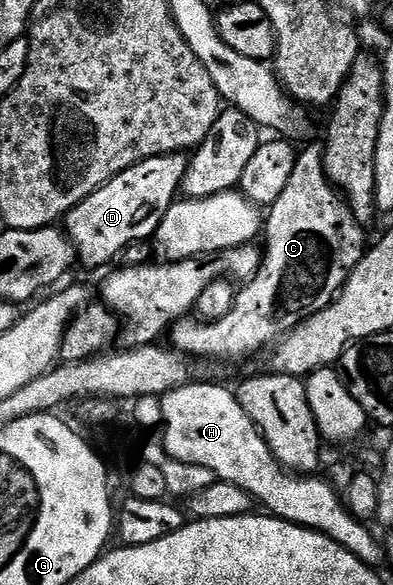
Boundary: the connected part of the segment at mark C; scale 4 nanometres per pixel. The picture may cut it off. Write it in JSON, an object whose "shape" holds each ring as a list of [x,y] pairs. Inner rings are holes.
{"shape":[[[308,146],[296,155],[294,173],[286,184],[282,196],[267,211],[266,238],[268,250],[263,251],[256,275],[239,287],[234,304],[226,316],[217,322],[202,322],[195,316],[185,316],[170,327],[170,343],[173,351],[192,358],[213,358],[216,362],[240,362],[259,350],[267,351],[290,333],[299,322],[322,312],[336,299],[346,284],[352,270],[361,262],[366,253],[364,246],[365,227],[357,222],[347,201],[324,171],[324,147]]]}

